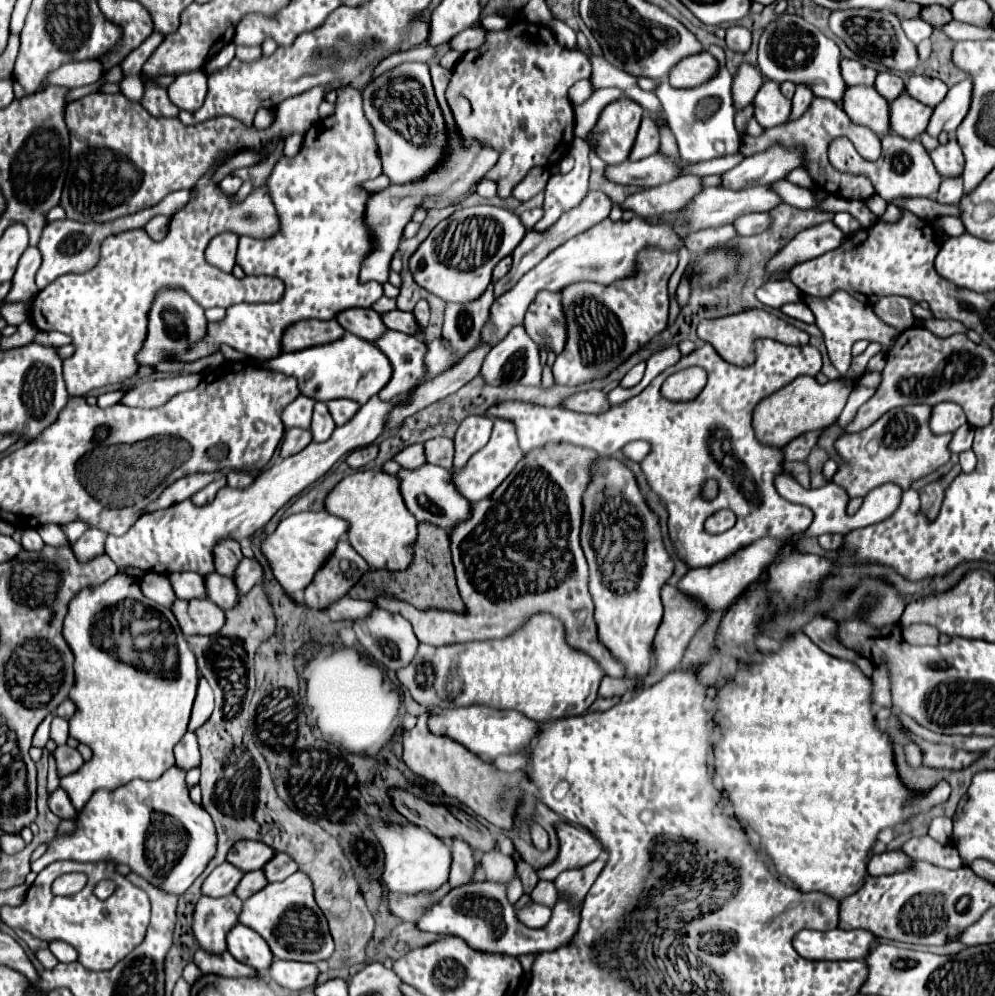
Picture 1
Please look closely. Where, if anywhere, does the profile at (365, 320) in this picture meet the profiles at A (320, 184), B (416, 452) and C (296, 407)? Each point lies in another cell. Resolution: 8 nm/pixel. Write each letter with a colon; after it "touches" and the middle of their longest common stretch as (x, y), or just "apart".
A: touches (351, 308)
B: apart
C: apart

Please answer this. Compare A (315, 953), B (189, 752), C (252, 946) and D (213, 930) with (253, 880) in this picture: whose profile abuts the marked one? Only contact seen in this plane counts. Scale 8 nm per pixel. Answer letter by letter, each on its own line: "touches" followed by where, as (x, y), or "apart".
A: touches (256, 892)
B: apart
C: apart
D: touches (239, 898)

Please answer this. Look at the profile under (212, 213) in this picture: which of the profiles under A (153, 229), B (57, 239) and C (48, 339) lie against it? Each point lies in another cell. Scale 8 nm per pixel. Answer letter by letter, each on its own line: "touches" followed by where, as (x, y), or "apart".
A: touches (158, 239)
B: touches (97, 262)
C: touches (58, 331)

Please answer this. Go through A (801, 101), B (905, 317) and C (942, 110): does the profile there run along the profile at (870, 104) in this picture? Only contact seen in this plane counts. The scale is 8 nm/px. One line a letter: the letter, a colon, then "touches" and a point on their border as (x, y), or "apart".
A: apart
B: apart
C: apart

